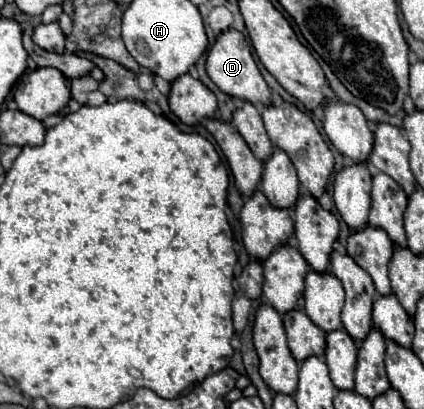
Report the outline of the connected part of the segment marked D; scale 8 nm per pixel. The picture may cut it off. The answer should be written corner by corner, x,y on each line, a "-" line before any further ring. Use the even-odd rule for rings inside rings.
229,28
217,36
215,44
207,52
207,64
205,66
207,66
209,78
217,84
217,88
221,92
225,92
233,98
239,98
239,100
261,104
261,106
271,104
271,94
267,88
267,82
263,80
263,76
261,76
261,72
259,72
259,68
251,56
251,48
239,30

